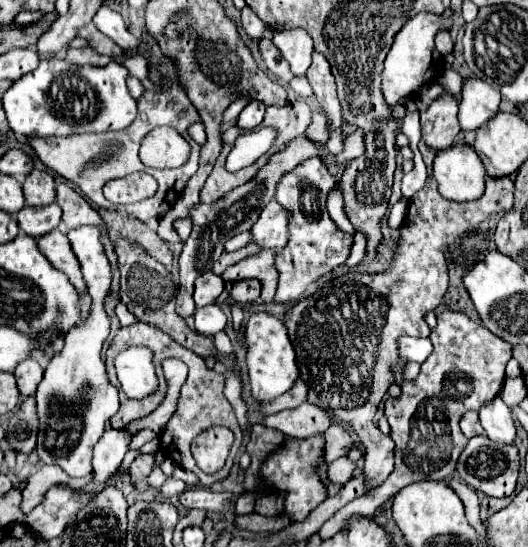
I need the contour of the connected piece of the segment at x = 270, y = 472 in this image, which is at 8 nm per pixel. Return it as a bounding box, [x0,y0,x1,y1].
[262,435,326,521]

